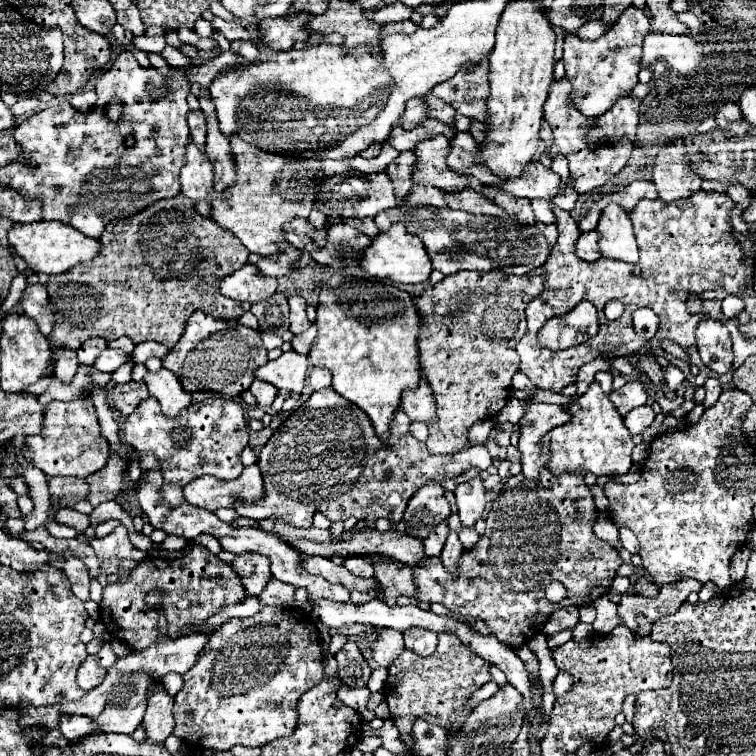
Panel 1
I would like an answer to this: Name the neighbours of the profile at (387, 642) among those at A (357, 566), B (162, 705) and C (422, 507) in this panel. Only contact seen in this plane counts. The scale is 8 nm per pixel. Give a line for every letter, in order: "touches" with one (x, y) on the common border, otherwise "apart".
A: apart
B: apart
C: apart

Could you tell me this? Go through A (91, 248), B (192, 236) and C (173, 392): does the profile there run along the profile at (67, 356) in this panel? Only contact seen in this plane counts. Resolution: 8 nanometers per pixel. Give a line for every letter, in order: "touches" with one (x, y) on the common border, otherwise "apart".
A: apart
B: touches (64, 345)
C: apart

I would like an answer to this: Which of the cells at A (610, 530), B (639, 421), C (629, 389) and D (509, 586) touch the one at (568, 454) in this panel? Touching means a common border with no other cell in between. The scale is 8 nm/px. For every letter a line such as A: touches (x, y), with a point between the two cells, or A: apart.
A: apart
B: touches (626, 427)
C: touches (614, 406)
D: touches (562, 473)

